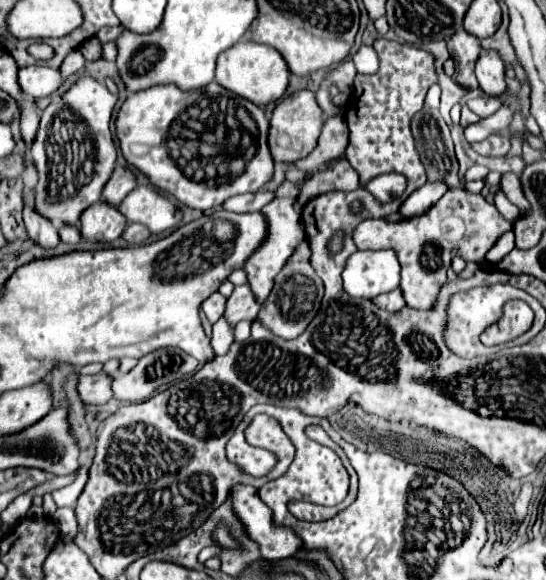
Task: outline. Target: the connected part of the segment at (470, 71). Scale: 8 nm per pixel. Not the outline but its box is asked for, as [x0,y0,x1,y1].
[448,29,482,91]

